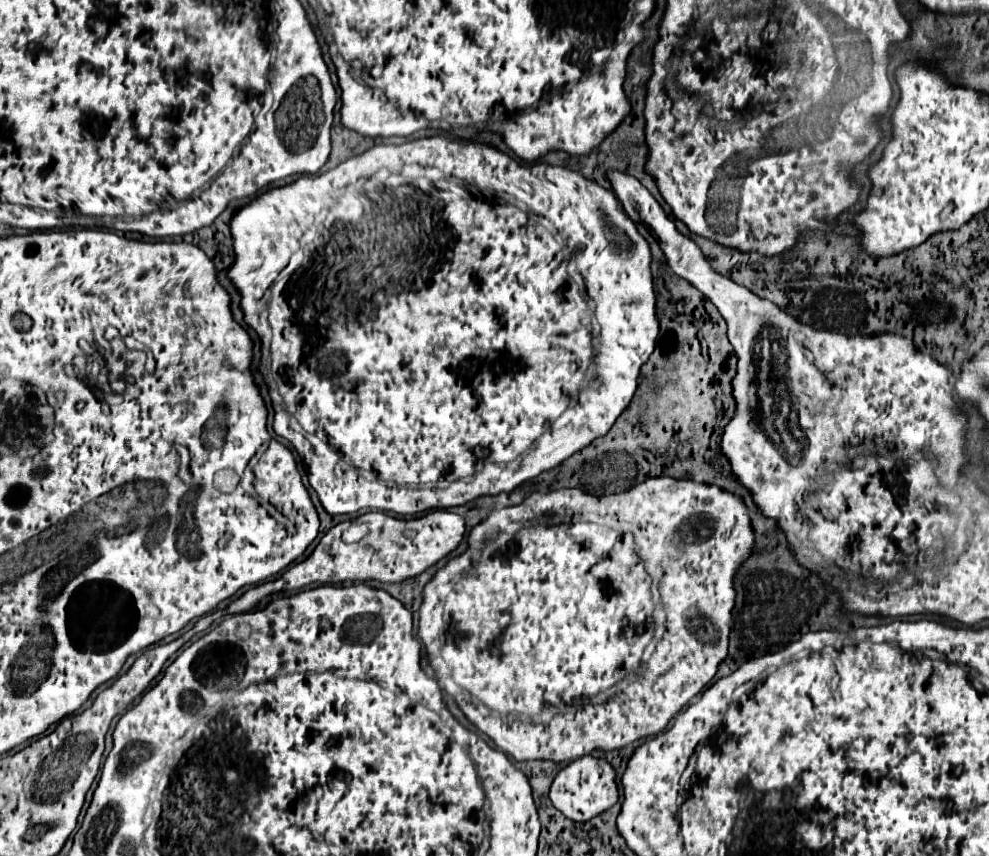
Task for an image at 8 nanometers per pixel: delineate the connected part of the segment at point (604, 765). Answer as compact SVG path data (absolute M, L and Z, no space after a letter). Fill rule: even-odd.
M583 756L575 762L567 764L553 780L551 794L549 794L553 806L561 810L569 820L573 822L587 822L595 816L609 810L619 800L619 788L615 780L615 768L605 758L595 756Z

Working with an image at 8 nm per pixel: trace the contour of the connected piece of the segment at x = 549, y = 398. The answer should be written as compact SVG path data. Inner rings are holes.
M431 136L431 138L421 138L421 140L413 140L413 142L405 142L405 144L401 144L401 146L375 146L375 148L371 148L371 150L367 150L367 152L363 152L363 154L361 154L361 156L355 156L355 158L351 158L351 160L345 160L345 162L341 162L341 164L339 164L339 166L335 166L335 168L331 168L331 170L327 170L327 172L323 172L323 174L319 174L319 176L315 176L315 178L299 178L299 180L295 180L295 182L291 182L291 184L287 184L287 186L281 186L281 188L271 188L271 190L267 190L267 192L265 192L265 194L261 194L261 196L259 196L259 198L257 198L257 200L253 200L253 202L251 202L251 204L247 204L247 206L243 206L243 208L241 208L241 212L237 212L237 214L235 214L235 216L233 216L233 218L231 218L231 238L233 238L233 250L235 250L235 260L233 260L233 264L231 264L231 266L229 266L229 274L227 274L227 276L229 276L229 278L231 278L231 282L233 282L233 286L235 286L235 288L237 288L237 290L239 290L239 294L241 294L241 310L243 310L243 318L245 318L245 322L247 322L247 324L248 324L248 325L249 325L249 326L250 326L250 327L252 327L252 328L253 328L253 329L254 329L254 330L255 330L255 331L256 331L256 332L257 332L257 333L258 333L258 335L259 335L259 337L260 337L260 339L261 339L261 341L262 341L262 346L263 346L263 350L265 350L265 351L268 351L268 350L269 350L269 348L270 348L270 344L271 344L271 370L273 370L273 376L275 376L275 380L277 380L277 384L279 384L279 392L277 392L277 386L275 386L275 384L274 384L274 383L273 383L273 382L271 382L271 381L268 381L268 379L267 379L267 377L268 377L268 374L269 374L269 371L267 371L267 372L266 372L266 371L264 371L264 370L262 370L262 369L261 369L261 370L260 370L260 371L261 371L261 373L262 373L262 374L263 374L263 376L264 376L264 377L265 377L265 381L266 381L266 384L267 384L267 385L268 385L268 387L269 387L269 389L270 389L270 390L271 390L271 398L279 398L279 394L281 394L281 396L283 396L283 402L285 402L285 410L287 410L287 412L289 412L289 414L291 414L291 416L293 416L293 418L297 418L297 416L299 416L299 412L301 412L301 410L307 410L307 412L305 412L305 414L307 414L307 416L309 416L309 422L311 422L311 424L309 424L309 426L303 426L303 428L305 428L305 430L307 430L307 432L321 432L321 434L323 434L323 436L327 436L327 444L329 444L329 446L331 446L331 448L335 448L335 450L337 450L337 452L339 452L339 456L341 456L341 460L343 460L343 462L345 462L345 464L349 464L349 470L343 470L343 468L339 468L339 464L333 464L333 462L329 462L329 460L325 460L325 458L321 458L321 456L317 456L317 454L315 454L315 450L313 450L313 446L311 446L311 444L309 444L309 442L307 442L307 440L305 440L305 438L301 438L301 434L299 434L299 436L285 436L285 438L289 438L289 442L291 442L291 444L293 444L293 446L295 446L295 450L297 450L297 452L299 452L299 454L303 454L303 458L307 458L307 462L305 462L305 464L307 464L307 474L309 474L309 484L311 484L311 486L313 486L313 490L315 490L315 492L317 492L317 496L319 496L319 500L321 500L321 504L323 504L323 508L325 508L325 510L327 510L327 512L329 512L329 514L357 514L357 512L359 512L359 510L365 510L365 508L367 508L367 510L385 510L385 512L395 512L395 514L419 514L419 512L427 512L427 510L437 510L437 508L439 508L439 506L441 506L441 508L451 508L451 506L461 506L461 504L465 504L465 502L471 502L471 500L475 500L475 498L479 498L479 496L483 496L483 494L499 494L499 492L511 492L511 490L515 490L515 488L517 488L517 486L519 486L519 484L523 484L523 482L525 482L525 480L529 480L529 478L533 478L533 476L539 476L539 474L541 474L541 472L547 472L547 470L553 470L553 468L557 468L557 466L559 466L559 464L563 464L563 462L565 462L565 460L567 460L567 458L569 458L569 456L573 456L573 454L575 454L575 452L579 452L579 450L583 450L583 448L585 448L585 446L589 446L589 444L591 444L591 442L593 442L593 440L595 440L595 438L601 438L601 436L605 436L605 434L607 434L607 432L609 432L609 430L611 430L611 426L613 426L613 424L615 424L615 420L617 420L617 418L619 418L619 416L621 416L621 414L623 414L623 412L625 412L625 410L627 410L627 406L629 406L629 404L631 404L631 399L632 399L632 398L633 398L633 394L635 394L635 388L637 388L637 384L638 384L638 383L637 383L637 379L638 379L638 378L639 378L639 375L640 375L640 372L641 372L641 366L643 366L643 364L645 364L645 362L647 362L647 358L649 358L649 356L651 356L651 352L653 352L653 350L655 350L655 344L657 344L657 336L659 336L659 318L657 318L657 294L655 294L655 290L654 290L654 286L653 286L653 278L652 278L652 274L651 274L651 263L652 263L652 260L653 260L653 256L651 256L651 248L649 248L649 242L647 242L647 240L645 240L645 238L643 238L643 236L641 236L641 234L639 234L639 230L637 230L637 226L635 226L635 222L633 222L633 220L631 220L631 218L629 218L629 216L627 216L627 214L625 214L625 210L623 210L623 208L621 208L621 204L619 204L619 200L617 200L617 198L615 198L615 194L613 194L613 192L611 192L611 190L607 190L607 188L603 188L603 186L599 186L599 184L597 184L597 182L593 182L593 180L589 180L589 178L585 178L585 176L583 176L583 174L581 174L581 172L575 172L575 170L569 170L569 168L563 168L563 166L549 166L549 164L545 164L545 162L537 162L537 164L527 164L527 166L523 166L523 164L519 164L519 162L517 162L517 160L515 160L515 158L511 158L511 156L509 156L509 154L505 154L505 152L501 152L501 150L499 150L499 148L495 148L495 146L491 146L491 144L481 144L481 142L471 142L471 144L461 144L461 142L453 142L453 140L447 140L447 138L445 138L445 136ZM529 210L533 210L533 212L539 212L539 216L545 216L545 218L549 218L549 220L551 220L551 222L553 222L553 224L555 224L555 226L557 226L557 230L559 230L559 232L561 232L561 236L563 236L563 240L565 240L565 250L569 250L569 252L571 252L571 256L573 256L573 258L575 258L575 260L577 260L577 262L579 262L579 270L581 270L581 274L583 274L583 278L585 278L585 282L587 282L587 294L588 294L588 295L589 295L589 296L590 296L590 297L593 297L593 299L594 299L594 300L595 300L595 305L596 305L596 306L595 306L595 316L597 316L597 322L599 322L599 324L601 324L601 338L599 338L599 344L597 344L597 346L599 346L599 354L595 354L595 348L593 348L593 342L591 342L591 312L590 312L590 308L589 308L589 306L588 306L588 304L587 304L587 302L586 302L586 300L587 300L587 297L586 297L586 296L585 296L585 295L584 295L584 294L583 294L583 293L582 293L582 292L581 292L581 291L580 291L580 289L579 289L579 287L578 287L578 285L577 285L577 284L571 284L571 283L569 283L569 282L567 282L567 266L565 266L565 264L563 264L563 260L565 260L565 254L563 254L563 244L561 244L561 242L557 242L557 240L555 240L555 236L553 236L553 234L551 234L551 232L549 232L549 230L547 230L547 228L541 228L541 230L535 230L535 228L533 228L533 226L531 226L531 222L529 222ZM303 234L307 234L307 236L305 236L305 240L307 240L307 238L311 238L311 242L307 242L307 244L303 244L303 246L305 246L305 248L303 248L303 251L302 251L302 250L299 250L299 246L301 246L301 242L299 242L299 240L301 240L301 236L303 236ZM269 286L271 286L271 298L269 298L269 308L267 308L267 314L269 314L269 316L267 316L267 319L261 319L261 318L263 318L263 316L261 316L261 314L263 314L263 306L261 306L261 298L263 298L263 294L265 294L265 292L267 292L267 288L269 288ZM573 289L577 289L577 290L578 290L578 291L580 291L580 300L577 300L577 296L573 296L573 292L571 292L571 290L573 290ZM593 356L595 356L595 368L597 368L597 370L599 370L599 372L601 372L601 376L603 376L603 378L607 378L607 379L606 379L606 381L605 381L605 383L604 383L604 384L603 384L603 385L601 385L601 384L602 384L602 381L603 381L603 380L602 380L602 378L601 378L601 376L600 376L600 375L599 375L599 374L598 374L598 373L597 373L597 371L596 371L596 369L595 369L595 368L594 368L594 367L591 367L591 368L589 368L589 366L591 366L591 358L593 358ZM581 382L582 382L582 383L587 383L587 384L588 384L588 385L587 385L587 386L586 386L586 387L585 387L585 390L582 390L582 391L580 391L580 393L579 393L579 390L581 390ZM571 398L577 398L577 400L575 400L575 402L577 402L577 404L575 404L575 406L571 406L571 408L573 408L573 410L571 410L571 416L567 416L567 418L565 418L565 420L561 420L561 422L555 422L555 420L557 420L557 418L559 418L559 416L561 416L561 414L563 414L563 412L565 412L565 410L567 410L567 406L569 406L569 404L571 404ZM485 464L496 464L496 466L497 466L497 469L498 469L498 470L495 470L495 472L494 472L494 473L493 473L493 474L485 474L485 473L484 473L484 474L483 474L483 473L482 473L482 472L481 472L481 470L483 470L483 468L485 468ZM359 470L365 470L365 472L371 472L371 474L373 474L373 476L375 476L375 480L373 480L373 482L369 482L369 480L365 480L365 478L361 478L361 476L359 476ZM473 474L478 474L478 475L476 475L476 478L475 478L475 480L469 480L469 482L457 482L457 480L463 480L463 478L469 478L469 476L473 476ZM437 482L449 482L449 484L451 484L451 486L441 486L441 488L439 488L439 486L421 486L421 484L437 484Z

